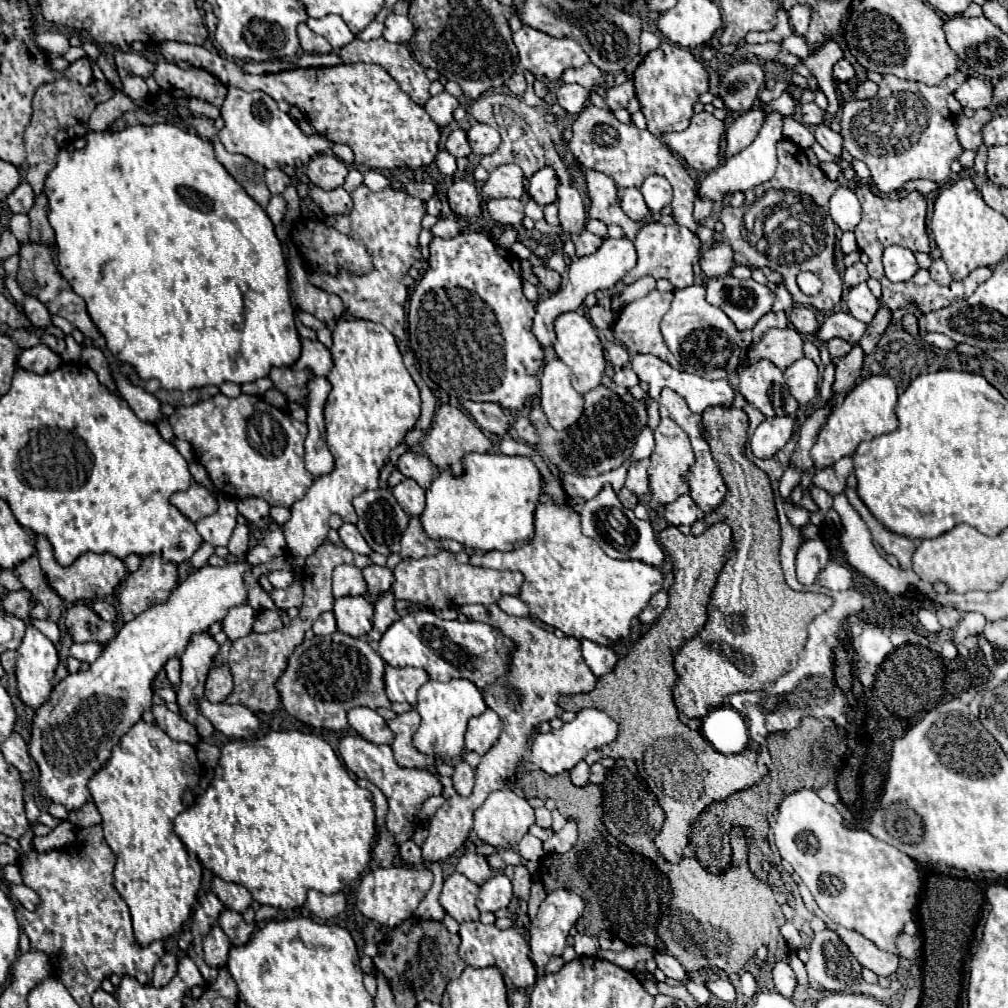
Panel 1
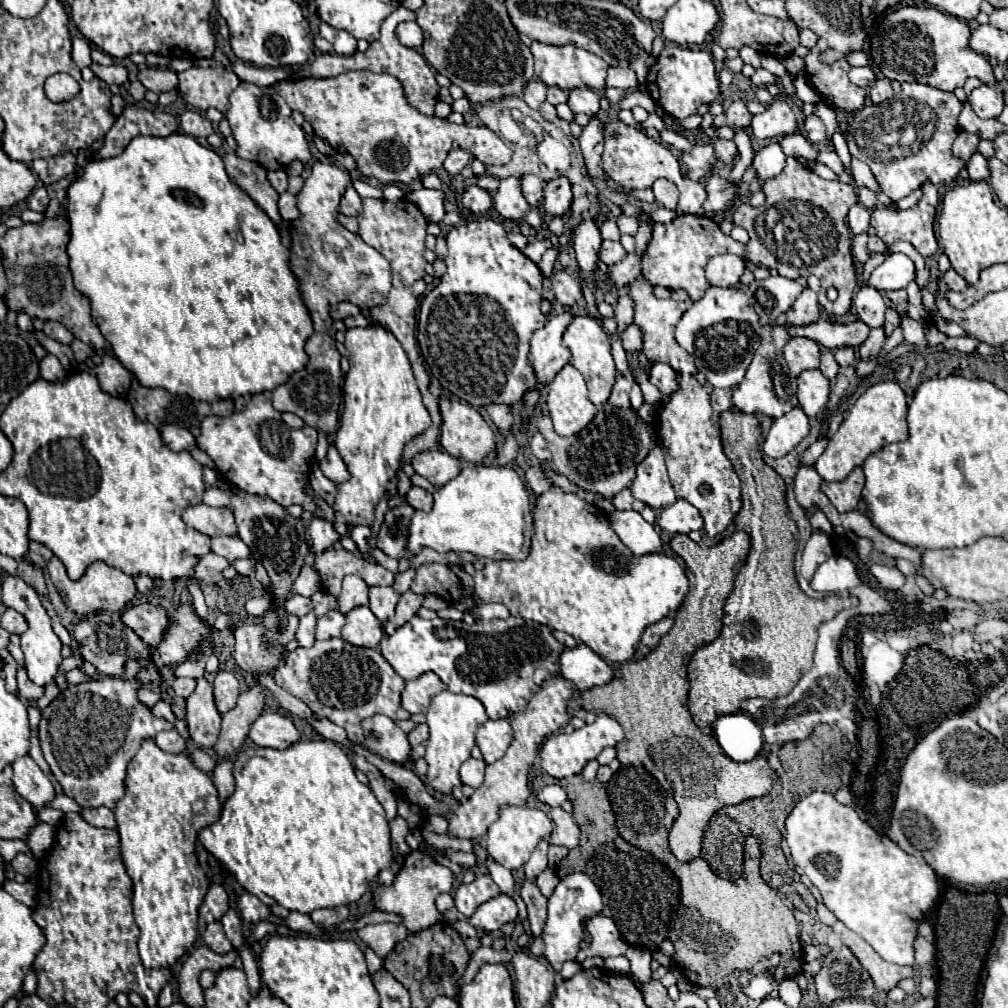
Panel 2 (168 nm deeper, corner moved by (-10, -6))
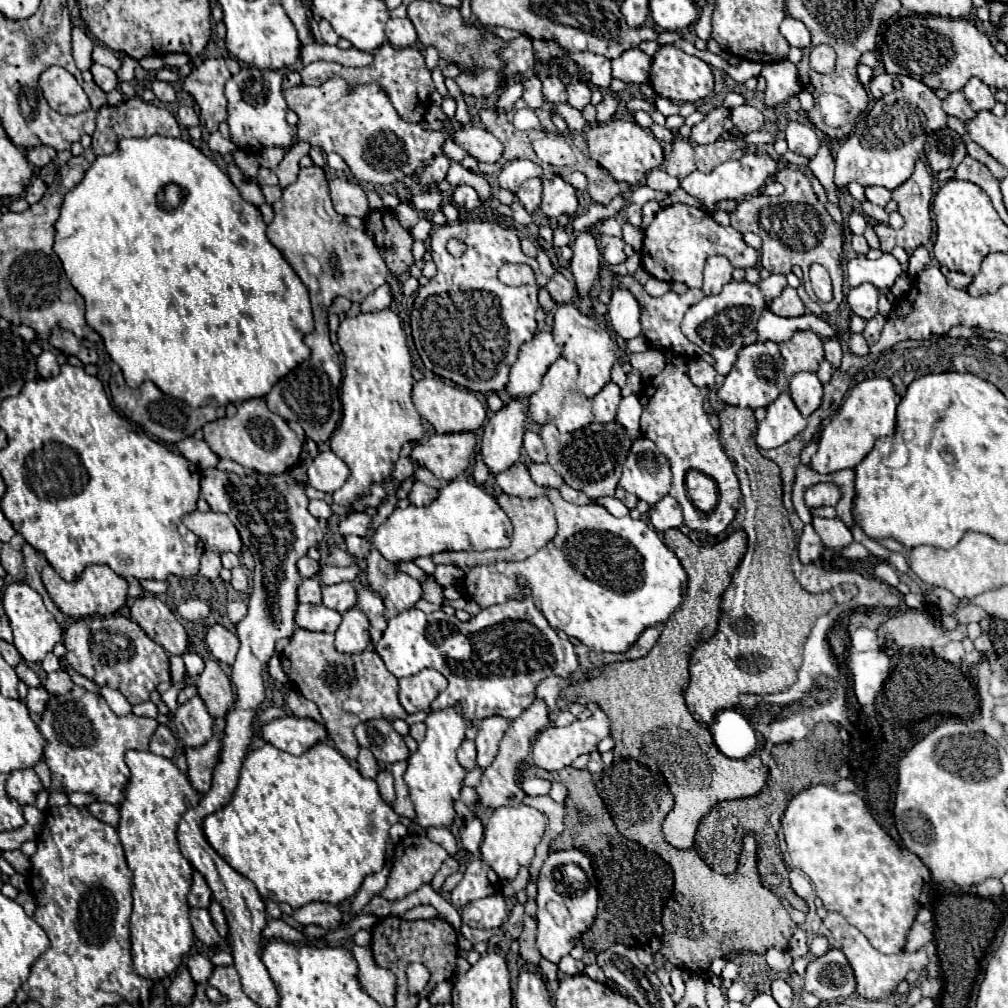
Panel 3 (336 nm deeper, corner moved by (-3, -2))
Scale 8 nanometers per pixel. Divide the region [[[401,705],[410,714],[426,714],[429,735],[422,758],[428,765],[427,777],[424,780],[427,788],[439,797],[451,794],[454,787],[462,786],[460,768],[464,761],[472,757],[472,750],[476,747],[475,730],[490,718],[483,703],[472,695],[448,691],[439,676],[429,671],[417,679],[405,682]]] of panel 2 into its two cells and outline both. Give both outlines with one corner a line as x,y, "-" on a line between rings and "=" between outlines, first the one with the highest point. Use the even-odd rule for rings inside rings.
432,671
423,673
417,679
405,682
401,693
401,705
410,714
426,714
431,699
444,690
448,690
448,687
439,676
=
444,690
431,699
430,707
426,713
429,735
425,754
422,757
428,765
427,777
424,782
431,792
439,797
444,797
446,794
451,794
454,787
462,786
461,765
472,757
472,750
476,747
475,730
489,718
483,703
472,695

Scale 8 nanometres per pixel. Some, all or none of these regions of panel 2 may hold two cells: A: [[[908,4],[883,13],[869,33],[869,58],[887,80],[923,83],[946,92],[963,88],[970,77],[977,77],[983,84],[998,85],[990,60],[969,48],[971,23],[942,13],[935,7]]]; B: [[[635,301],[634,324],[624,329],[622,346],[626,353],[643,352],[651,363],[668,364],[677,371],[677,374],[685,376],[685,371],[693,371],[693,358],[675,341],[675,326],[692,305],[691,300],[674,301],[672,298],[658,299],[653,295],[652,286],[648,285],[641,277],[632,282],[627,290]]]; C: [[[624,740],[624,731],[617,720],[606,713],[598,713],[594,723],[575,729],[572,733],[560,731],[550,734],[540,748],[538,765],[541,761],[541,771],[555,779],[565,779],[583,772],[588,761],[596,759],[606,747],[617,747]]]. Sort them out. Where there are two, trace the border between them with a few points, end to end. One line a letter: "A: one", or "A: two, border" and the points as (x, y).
A: one
B: two, border (634, 324), (641, 331), (642, 350)
C: one

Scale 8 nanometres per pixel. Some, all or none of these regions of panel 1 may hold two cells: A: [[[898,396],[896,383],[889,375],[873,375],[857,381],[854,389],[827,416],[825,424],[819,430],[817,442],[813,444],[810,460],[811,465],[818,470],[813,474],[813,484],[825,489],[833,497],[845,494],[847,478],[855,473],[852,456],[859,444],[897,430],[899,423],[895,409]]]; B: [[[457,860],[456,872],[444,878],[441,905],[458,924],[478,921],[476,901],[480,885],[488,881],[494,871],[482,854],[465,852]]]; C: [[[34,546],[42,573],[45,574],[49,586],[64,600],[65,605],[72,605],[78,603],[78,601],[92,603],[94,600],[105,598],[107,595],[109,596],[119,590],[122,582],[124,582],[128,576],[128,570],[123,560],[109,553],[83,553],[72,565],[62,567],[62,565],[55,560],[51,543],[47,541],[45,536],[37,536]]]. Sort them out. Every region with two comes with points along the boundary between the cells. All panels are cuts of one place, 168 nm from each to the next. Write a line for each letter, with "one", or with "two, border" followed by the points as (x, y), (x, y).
A: two, border (851, 457), (843, 456), (833, 464), (817, 469)
B: two, border (456, 872), (464, 874), (479, 885)
C: one

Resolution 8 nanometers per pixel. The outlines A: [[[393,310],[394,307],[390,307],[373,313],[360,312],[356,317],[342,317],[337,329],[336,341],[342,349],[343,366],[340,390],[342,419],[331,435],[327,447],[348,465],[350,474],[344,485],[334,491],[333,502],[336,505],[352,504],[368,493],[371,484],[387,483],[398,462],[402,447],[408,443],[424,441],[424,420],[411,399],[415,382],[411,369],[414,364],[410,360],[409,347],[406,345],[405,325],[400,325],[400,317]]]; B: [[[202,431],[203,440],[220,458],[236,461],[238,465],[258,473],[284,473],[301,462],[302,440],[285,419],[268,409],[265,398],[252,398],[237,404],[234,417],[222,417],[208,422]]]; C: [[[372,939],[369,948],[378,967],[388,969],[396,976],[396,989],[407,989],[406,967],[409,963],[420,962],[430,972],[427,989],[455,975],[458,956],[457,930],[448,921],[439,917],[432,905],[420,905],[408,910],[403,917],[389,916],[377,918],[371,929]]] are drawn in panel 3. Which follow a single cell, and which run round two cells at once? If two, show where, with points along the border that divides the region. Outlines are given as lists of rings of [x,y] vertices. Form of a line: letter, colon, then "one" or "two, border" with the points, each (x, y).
A: one
B: one
C: two, border (438, 917), (416, 918), (412, 920), (402, 918)

